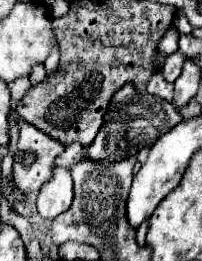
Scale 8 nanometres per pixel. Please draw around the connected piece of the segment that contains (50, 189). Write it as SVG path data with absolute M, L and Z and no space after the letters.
M52 168L52 180L42 184L38 194L38 214L44 220L54 220L72 204L72 176L66 168Z

